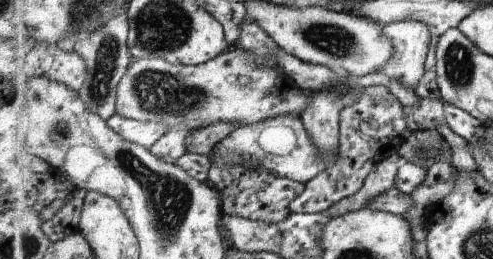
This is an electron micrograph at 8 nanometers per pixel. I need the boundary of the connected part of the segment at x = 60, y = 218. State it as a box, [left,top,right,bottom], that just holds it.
[43,189,87,241]

